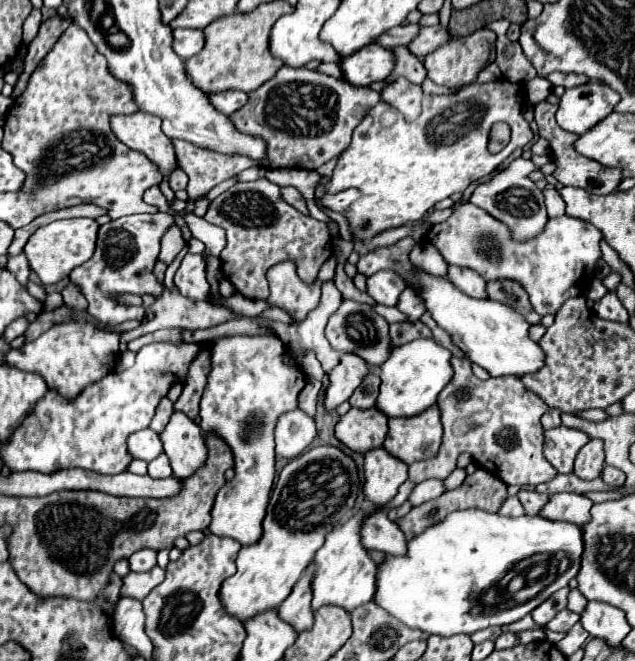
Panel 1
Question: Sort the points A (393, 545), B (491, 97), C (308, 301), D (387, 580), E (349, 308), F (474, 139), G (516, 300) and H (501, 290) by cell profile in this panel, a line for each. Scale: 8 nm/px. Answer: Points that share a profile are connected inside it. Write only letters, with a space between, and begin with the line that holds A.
A
B F
C
D
E
G H

